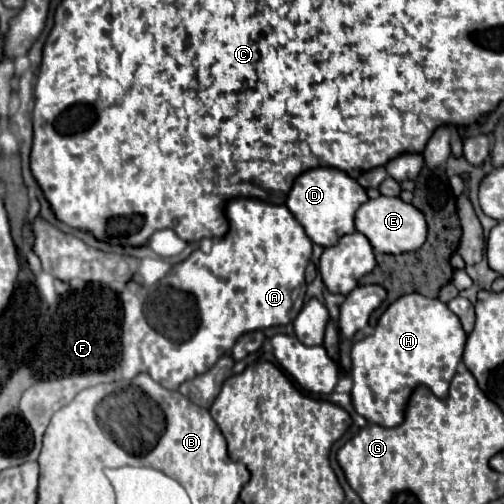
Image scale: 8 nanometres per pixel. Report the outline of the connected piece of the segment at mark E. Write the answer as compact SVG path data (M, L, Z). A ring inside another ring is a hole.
M379 195L377 199L369 199L363 203L355 213L355 227L363 233L375 251L381 253L405 253L419 249L427 239L427 221L425 215L411 203L401 201L401 197L385 197Z

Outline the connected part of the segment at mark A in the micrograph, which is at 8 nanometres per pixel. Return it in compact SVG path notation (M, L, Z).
M251 197L231 199L225 215L229 219L229 231L225 237L215 239L209 255L197 249L183 263L177 263L159 285L139 287L137 283L129 283L121 293L125 311L121 371L125 379L143 371L165 389L179 389L185 379L205 373L223 355L219 347L229 351L239 335L273 325L287 325L297 317L305 299L305 267L311 259L311 239L303 225L287 205L273 205Z

